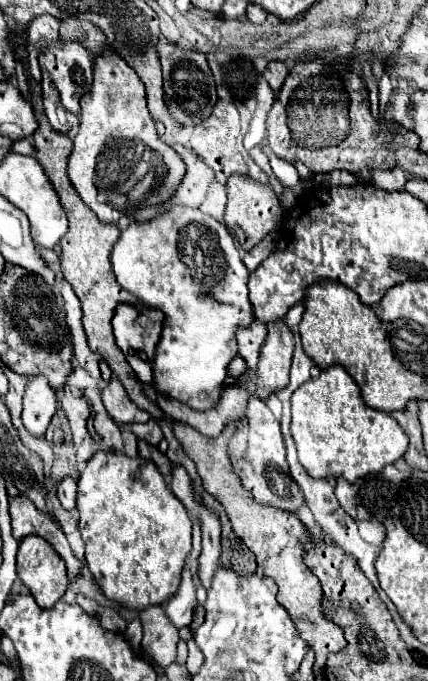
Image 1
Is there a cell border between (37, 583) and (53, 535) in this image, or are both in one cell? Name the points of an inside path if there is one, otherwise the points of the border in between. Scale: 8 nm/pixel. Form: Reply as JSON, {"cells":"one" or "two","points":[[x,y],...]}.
{"cells":"two","points":[[19,542],[24,537],[28,537],[28,535],[37,535],[46,539],[58,552],[58,555],[64,559],[69,584]]}

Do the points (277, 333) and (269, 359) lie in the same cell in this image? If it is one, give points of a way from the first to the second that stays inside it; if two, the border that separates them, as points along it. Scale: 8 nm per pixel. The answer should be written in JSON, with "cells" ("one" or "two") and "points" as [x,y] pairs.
{"cells":"one","points":[[273,346]]}

